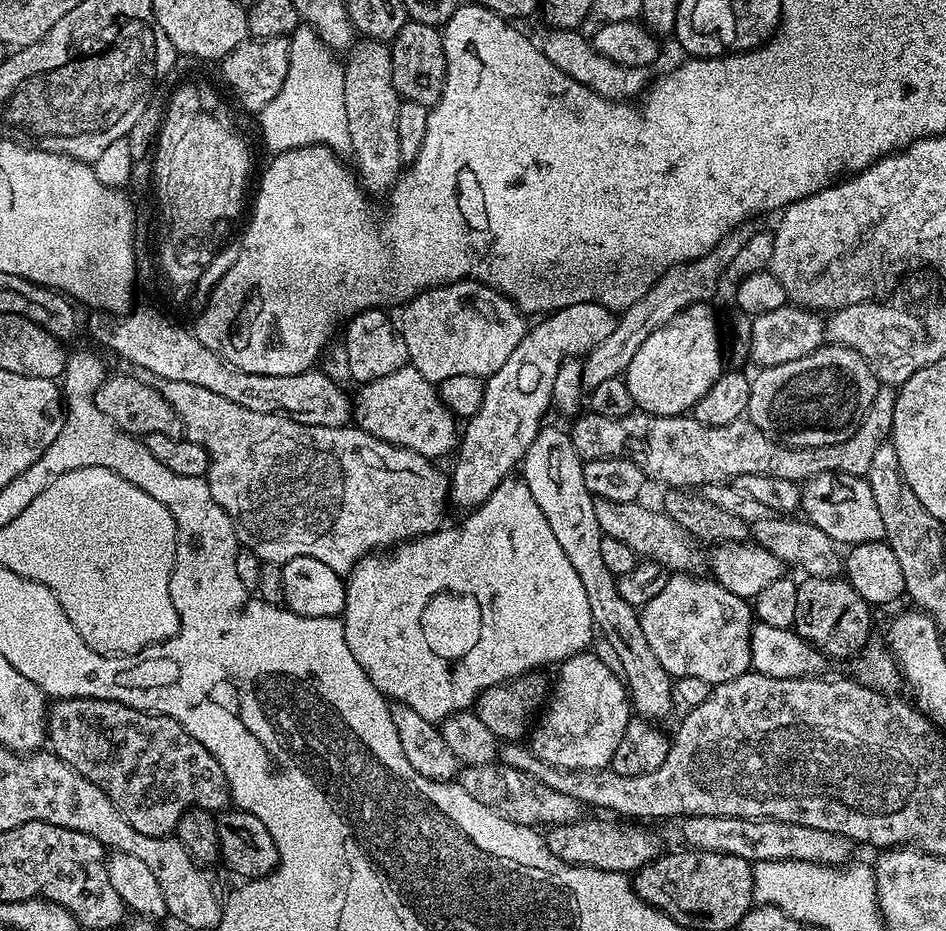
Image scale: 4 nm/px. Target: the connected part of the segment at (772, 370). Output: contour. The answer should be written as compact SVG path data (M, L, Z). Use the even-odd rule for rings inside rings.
M825 346L814 354L794 358L794 362L782 362L782 366L762 368L755 374L757 376L752 380L747 419L758 426L758 430L768 433L790 448L822 449L838 442L846 442L846 438L850 438L854 430L858 430L866 410L870 410L870 402L874 402L878 387L876 376L862 354L839 346Z

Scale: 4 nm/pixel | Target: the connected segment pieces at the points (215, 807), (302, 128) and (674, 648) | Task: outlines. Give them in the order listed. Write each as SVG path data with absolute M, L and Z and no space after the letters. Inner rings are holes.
M98 698L57 699L48 710L47 743L60 760L78 770L82 778L94 782L114 802L126 822L147 836L173 835L178 822L190 808L202 808L213 814L227 809L230 804L228 786L222 774L222 766L202 746L202 742L190 735L177 720L159 716L156 712L143 712L127 708L122 702Z
M301 26L290 36L290 66L282 90L258 114L260 132L269 153L285 152L311 144L323 144L337 154L351 149L346 122L344 70L337 53L321 39L311 26Z
M672 574L669 575L666 587L658 593L658 598L654 598L645 604L640 612L640 625L642 634L646 634L646 640L650 642L650 650L654 650L654 658L662 662L662 666L668 671L668 675L673 678L702 678L710 686L725 684L731 680L736 680L752 668L752 629L754 627L754 608L747 600L743 600L738 594L726 590L721 584L716 583L715 579L699 580L696 574Z

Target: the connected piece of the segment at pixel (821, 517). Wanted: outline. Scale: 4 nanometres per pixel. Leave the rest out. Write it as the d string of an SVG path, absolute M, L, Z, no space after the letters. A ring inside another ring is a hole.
M841 472L818 474L801 487L800 503L807 522L822 530L837 546L884 540L882 514L878 514L874 490L870 490L863 476Z

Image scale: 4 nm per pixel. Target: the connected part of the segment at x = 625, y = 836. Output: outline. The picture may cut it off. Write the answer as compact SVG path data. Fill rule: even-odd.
M581 818L574 824L558 824L549 827L546 843L558 859L583 868L597 868L607 872L634 874L644 864L661 855L660 840L652 832L639 832L636 828L619 828L604 820Z

